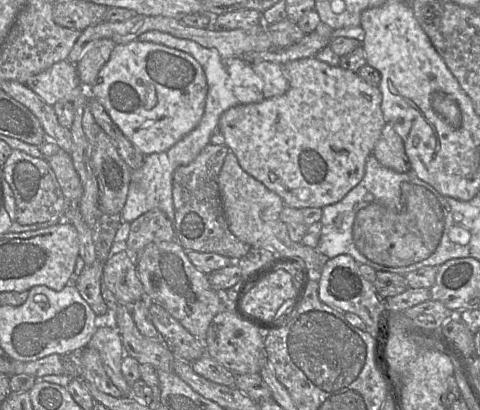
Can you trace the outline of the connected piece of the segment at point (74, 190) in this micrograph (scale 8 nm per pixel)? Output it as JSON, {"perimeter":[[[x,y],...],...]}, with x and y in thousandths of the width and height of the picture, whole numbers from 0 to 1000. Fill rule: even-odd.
{"perimeter":[[[133,366],[100,383],[98,395],[110,415],[119,444],[142,493],[163,493],[173,476],[173,456],[148,380]]]}

